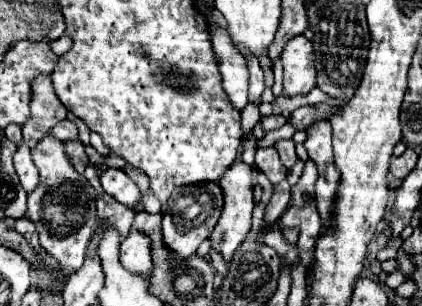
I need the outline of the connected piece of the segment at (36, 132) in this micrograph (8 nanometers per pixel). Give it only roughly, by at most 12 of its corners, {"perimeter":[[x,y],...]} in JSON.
{"perimeter":[[50,77],[32,83],[32,117],[22,125],[24,143],[34,147],[66,107]]}

